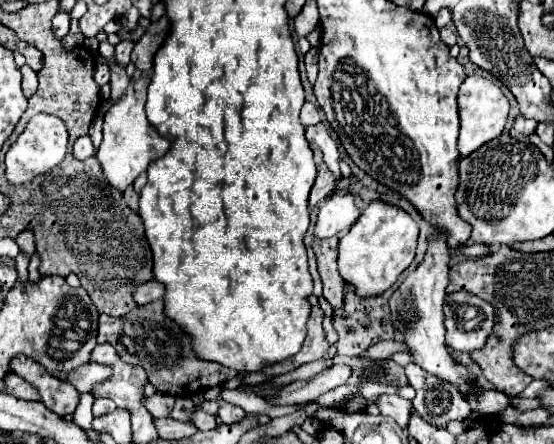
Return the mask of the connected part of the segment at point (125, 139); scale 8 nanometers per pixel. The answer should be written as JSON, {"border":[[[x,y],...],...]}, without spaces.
{"border":[[[132,77],[132,83],[126,95],[116,105],[112,105],[104,115],[104,139],[96,157],[102,165],[102,171],[108,183],[120,193],[126,191],[126,187],[130,187],[136,181],[136,177],[148,169],[152,161],[166,155],[170,147],[170,143],[164,141],[146,119],[146,113],[144,113],[146,87],[148,87],[148,79]]]}

